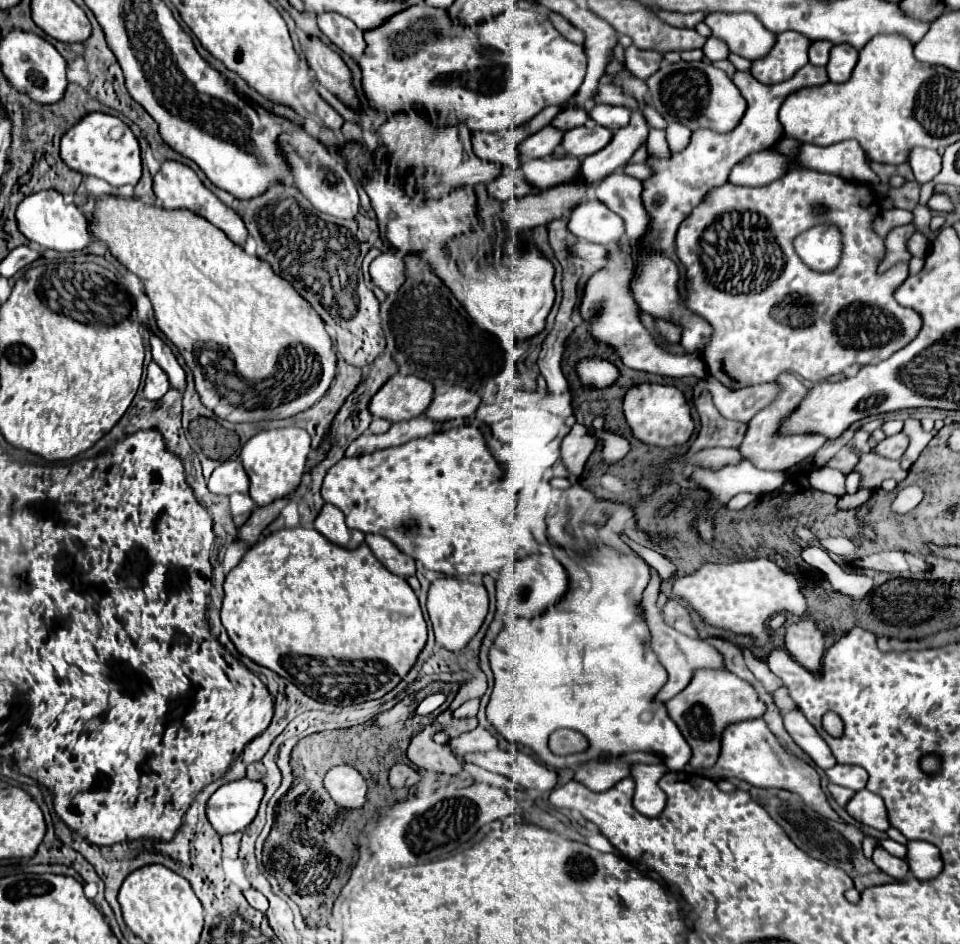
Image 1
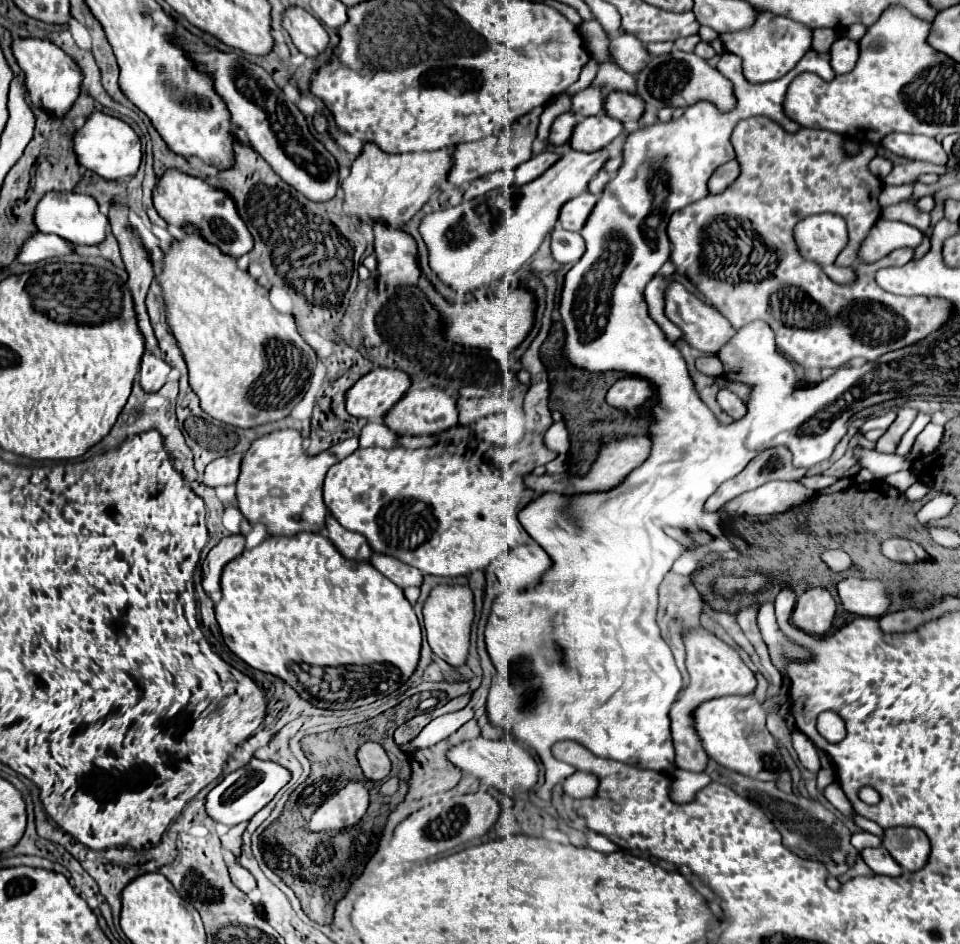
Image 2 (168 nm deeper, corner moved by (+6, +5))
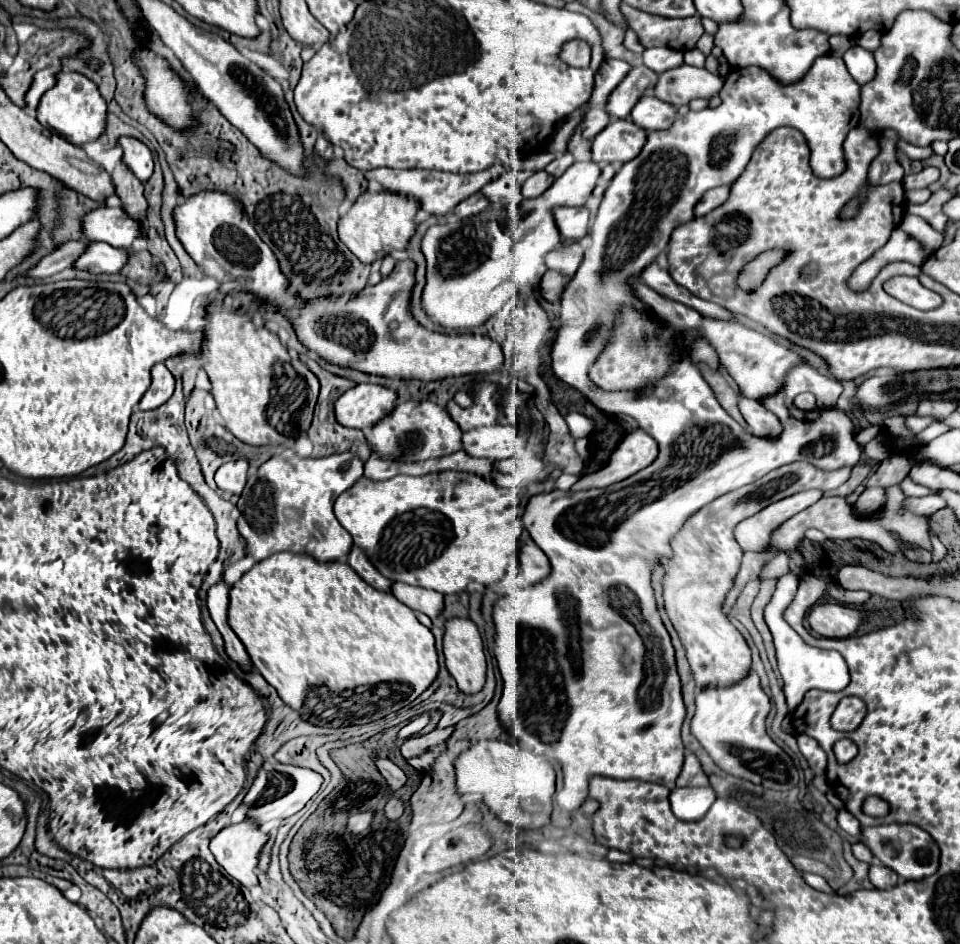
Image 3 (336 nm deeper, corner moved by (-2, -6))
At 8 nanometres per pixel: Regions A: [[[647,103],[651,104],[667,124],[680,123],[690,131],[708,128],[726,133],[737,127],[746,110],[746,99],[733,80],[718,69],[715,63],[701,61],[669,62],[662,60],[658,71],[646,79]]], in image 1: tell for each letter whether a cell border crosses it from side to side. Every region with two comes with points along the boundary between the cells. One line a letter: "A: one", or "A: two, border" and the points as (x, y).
A: one

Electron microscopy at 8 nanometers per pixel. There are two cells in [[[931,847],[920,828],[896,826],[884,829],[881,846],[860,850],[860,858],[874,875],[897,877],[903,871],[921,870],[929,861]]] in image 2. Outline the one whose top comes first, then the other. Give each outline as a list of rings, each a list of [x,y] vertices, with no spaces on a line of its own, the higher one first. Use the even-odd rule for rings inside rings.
[[[911,826],[884,829],[882,846],[904,871],[921,870],[929,861],[932,847],[927,834]]]
[[[882,845],[860,850],[860,858],[873,870],[874,875],[897,877],[904,871]]]

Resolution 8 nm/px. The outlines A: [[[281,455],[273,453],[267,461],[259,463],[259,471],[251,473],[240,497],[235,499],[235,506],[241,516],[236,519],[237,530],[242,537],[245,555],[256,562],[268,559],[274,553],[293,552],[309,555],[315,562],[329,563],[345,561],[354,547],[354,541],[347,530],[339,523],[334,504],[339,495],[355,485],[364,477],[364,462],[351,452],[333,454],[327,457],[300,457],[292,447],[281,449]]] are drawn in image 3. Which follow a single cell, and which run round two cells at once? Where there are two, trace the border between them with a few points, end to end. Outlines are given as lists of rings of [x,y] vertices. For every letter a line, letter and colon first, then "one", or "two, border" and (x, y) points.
A: one

